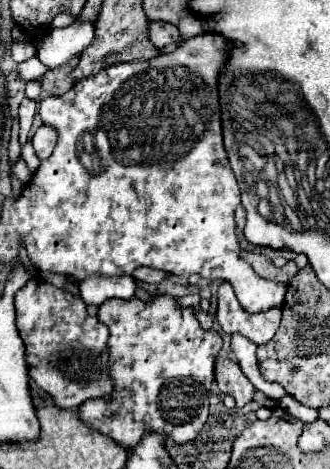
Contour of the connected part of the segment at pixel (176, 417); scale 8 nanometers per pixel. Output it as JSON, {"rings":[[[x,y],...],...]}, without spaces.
{"rings":[[[153,296],[149,302],[143,302],[139,298],[107,300],[99,306],[97,318],[109,328],[111,334],[109,362],[115,390],[109,398],[89,400],[81,404],[81,418],[95,430],[101,430],[103,434],[115,438],[115,442],[125,448],[135,446],[149,430],[163,430],[177,444],[193,440],[209,416],[209,390],[213,382],[213,366],[221,350],[221,336],[215,330],[203,330],[191,308],[183,308],[171,296]]]}

